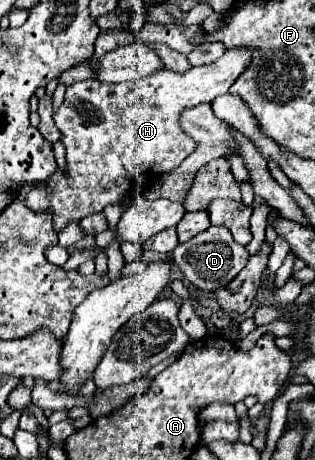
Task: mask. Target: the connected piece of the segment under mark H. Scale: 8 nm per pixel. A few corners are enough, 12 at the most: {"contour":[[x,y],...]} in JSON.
{"contour":[[250,46],[186,74],[86,80],[54,114],[68,172],[30,190],[70,220],[178,168],[180,112],[226,94]]}

